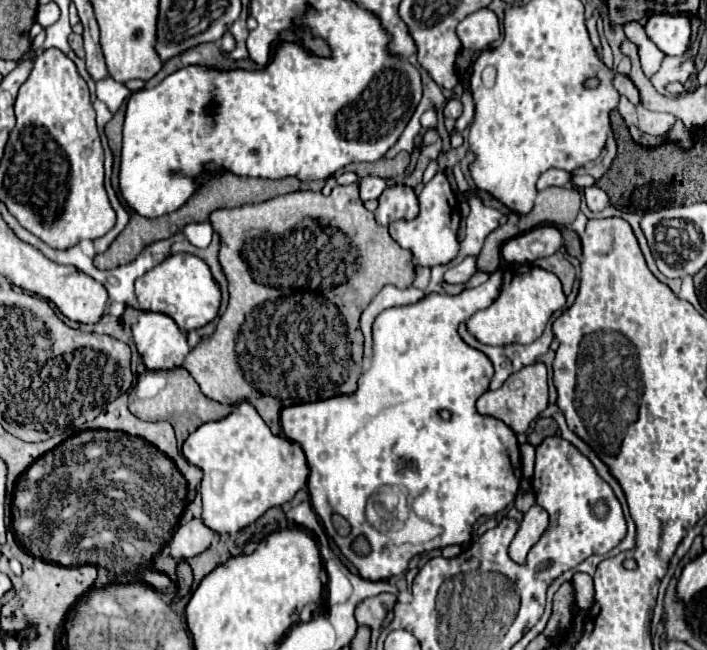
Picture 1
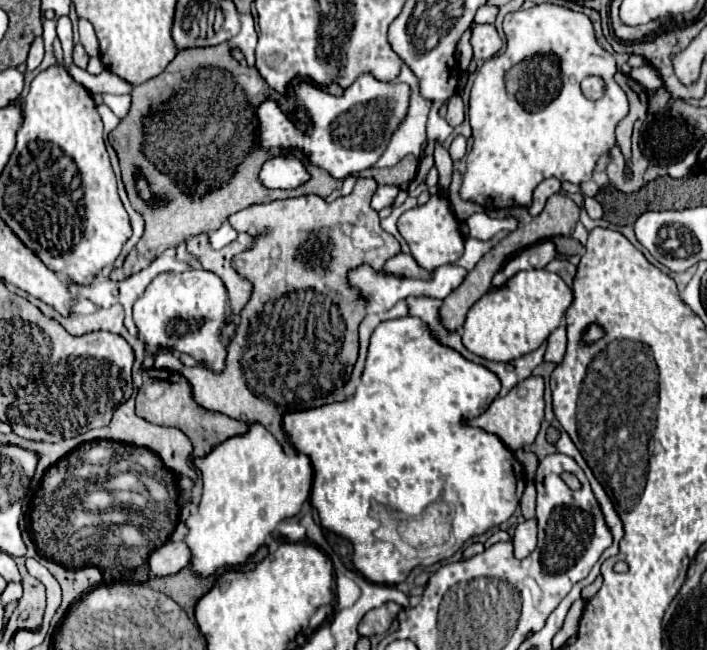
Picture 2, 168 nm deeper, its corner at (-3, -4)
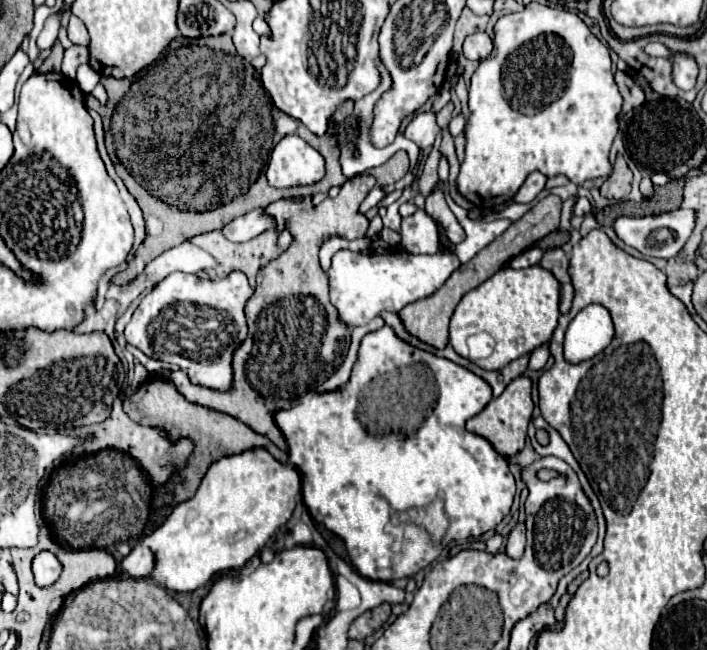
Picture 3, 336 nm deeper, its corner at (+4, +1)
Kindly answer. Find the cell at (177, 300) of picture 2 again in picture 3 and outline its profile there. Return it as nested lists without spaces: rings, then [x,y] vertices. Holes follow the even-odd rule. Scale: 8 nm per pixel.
[[[180,271],[170,273],[140,299],[130,323],[124,329],[126,341],[144,351],[148,357],[176,363],[196,385],[228,391],[232,387],[232,349],[236,349],[248,333],[244,305],[252,293],[254,289],[240,271],[220,281]],[[212,313],[216,313],[216,323],[214,319],[208,323],[208,315]],[[178,341],[186,347],[180,347]]]

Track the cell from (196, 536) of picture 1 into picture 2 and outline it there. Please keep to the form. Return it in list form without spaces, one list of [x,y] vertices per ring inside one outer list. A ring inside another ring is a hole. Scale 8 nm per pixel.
[[[169,540],[149,554],[149,572],[153,576],[171,576],[187,566],[191,552],[183,540]]]

